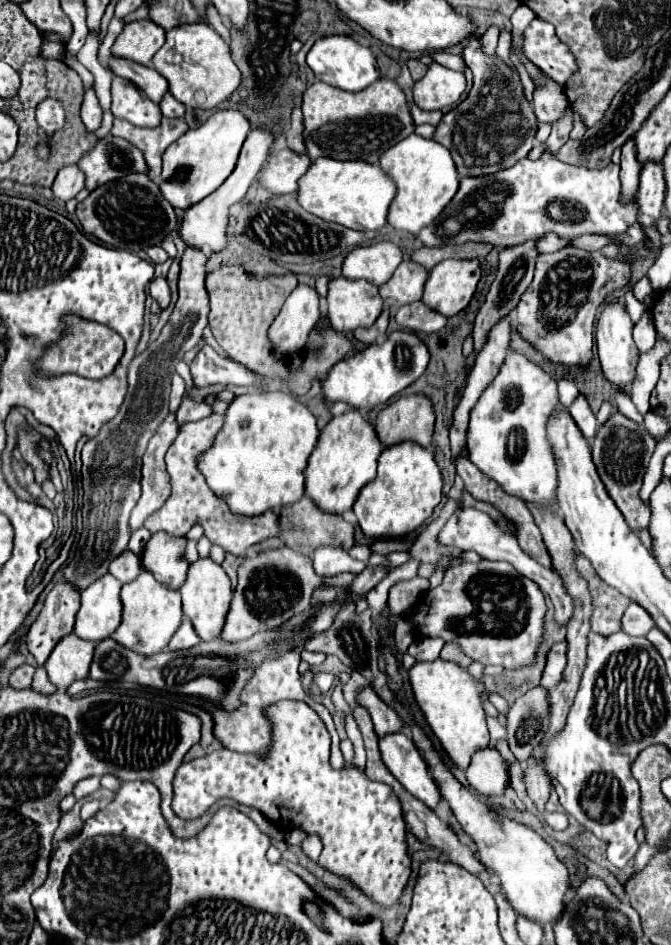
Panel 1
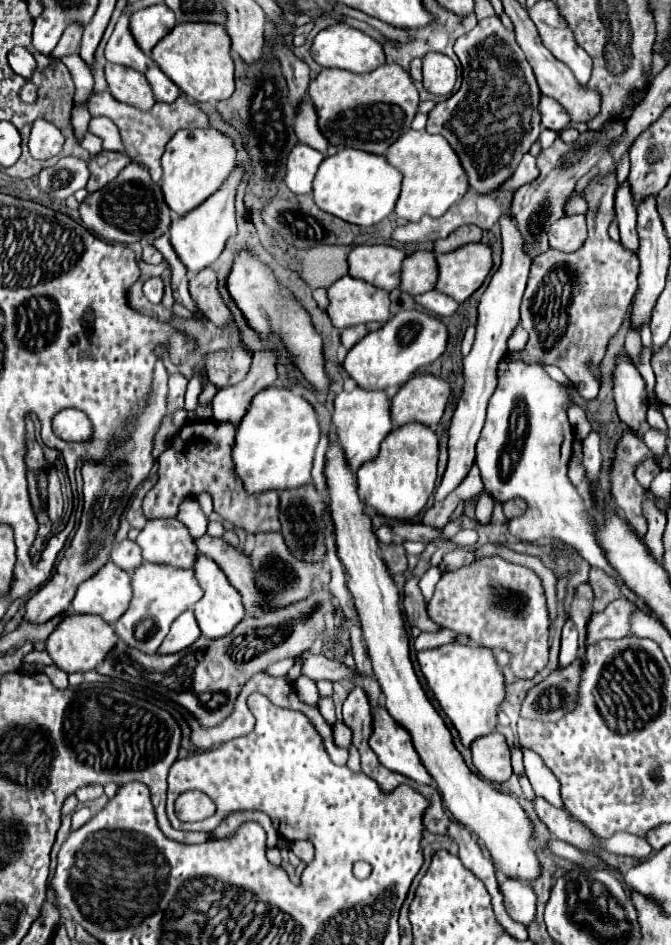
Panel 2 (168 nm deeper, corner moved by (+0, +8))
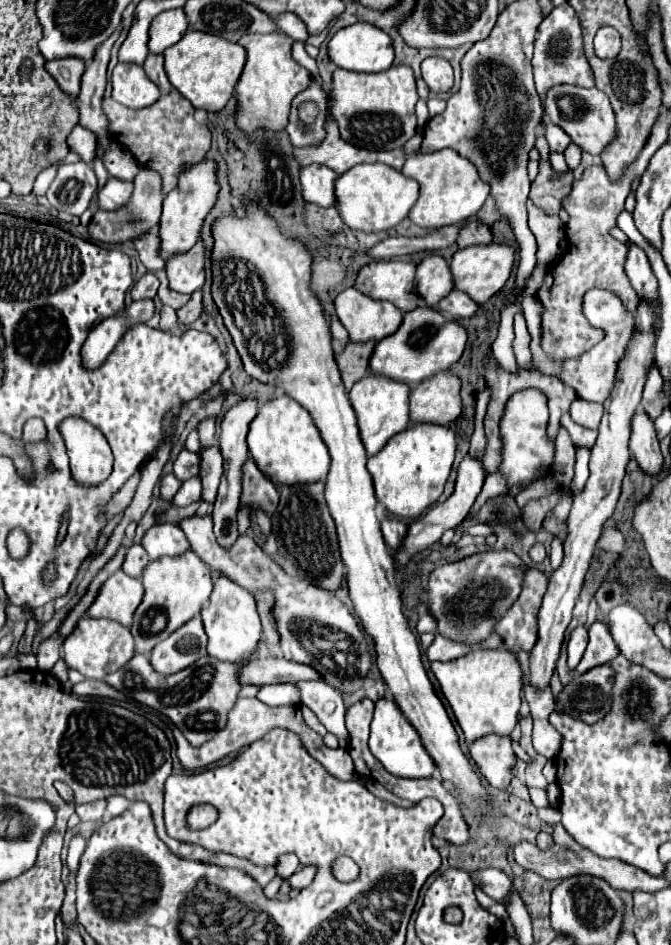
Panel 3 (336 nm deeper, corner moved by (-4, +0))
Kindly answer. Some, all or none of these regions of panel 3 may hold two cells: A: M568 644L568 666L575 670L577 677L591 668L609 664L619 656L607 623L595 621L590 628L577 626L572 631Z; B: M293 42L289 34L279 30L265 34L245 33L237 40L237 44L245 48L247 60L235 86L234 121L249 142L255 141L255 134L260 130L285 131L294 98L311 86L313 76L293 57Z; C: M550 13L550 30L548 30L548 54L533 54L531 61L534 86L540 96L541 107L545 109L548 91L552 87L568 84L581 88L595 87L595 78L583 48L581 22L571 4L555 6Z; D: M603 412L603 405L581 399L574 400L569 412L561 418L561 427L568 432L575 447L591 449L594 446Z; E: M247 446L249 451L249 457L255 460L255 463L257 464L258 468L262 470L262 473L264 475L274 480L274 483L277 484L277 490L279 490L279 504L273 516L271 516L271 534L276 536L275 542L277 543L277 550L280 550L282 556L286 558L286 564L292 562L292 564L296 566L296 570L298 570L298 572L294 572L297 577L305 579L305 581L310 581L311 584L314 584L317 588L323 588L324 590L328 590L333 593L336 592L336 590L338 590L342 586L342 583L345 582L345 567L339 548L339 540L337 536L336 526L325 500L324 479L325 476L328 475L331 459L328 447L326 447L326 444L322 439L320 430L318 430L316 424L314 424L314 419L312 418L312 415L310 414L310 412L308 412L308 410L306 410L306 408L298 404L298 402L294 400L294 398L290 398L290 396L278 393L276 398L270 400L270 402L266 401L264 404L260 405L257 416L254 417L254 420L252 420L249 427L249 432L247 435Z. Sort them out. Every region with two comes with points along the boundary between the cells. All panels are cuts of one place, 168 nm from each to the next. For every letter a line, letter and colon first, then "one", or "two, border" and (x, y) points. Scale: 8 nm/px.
A: two, border (587, 629), (588, 641), (575, 669)
B: one
C: one
D: two, border (569, 412), (570, 418), (575, 423), (598, 431)
E: two, border (323, 480), (320, 479), (305, 484), (277, 484)

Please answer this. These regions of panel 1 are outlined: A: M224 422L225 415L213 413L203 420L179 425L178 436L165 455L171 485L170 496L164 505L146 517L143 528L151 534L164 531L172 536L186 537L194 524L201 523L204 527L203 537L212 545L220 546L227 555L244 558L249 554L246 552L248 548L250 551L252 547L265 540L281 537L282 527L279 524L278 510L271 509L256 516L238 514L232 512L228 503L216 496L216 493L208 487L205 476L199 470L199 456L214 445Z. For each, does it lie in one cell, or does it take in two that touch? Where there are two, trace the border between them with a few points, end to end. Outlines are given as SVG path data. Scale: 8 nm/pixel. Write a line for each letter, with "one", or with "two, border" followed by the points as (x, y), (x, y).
A: one

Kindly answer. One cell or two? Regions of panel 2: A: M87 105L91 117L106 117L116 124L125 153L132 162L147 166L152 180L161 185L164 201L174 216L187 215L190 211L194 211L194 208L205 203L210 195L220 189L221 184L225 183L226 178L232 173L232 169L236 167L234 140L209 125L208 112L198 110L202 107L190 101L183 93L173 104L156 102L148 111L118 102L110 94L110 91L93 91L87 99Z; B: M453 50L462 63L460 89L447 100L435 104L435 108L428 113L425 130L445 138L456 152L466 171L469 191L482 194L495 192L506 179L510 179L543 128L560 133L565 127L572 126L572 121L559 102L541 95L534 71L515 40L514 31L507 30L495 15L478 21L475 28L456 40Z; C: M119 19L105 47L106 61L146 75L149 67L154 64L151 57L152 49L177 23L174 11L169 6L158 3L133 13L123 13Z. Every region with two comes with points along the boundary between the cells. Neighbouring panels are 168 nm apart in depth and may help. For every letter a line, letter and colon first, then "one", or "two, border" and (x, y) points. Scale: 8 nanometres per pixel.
A: two, border (209, 126), (180, 128), (171, 136), (160, 159), (161, 184)
B: two, border (541, 95), (538, 99), (537, 109), (543, 127)
C: two, border (131, 13), (128, 18), (129, 32), (135, 43), (146, 54), (150, 55)

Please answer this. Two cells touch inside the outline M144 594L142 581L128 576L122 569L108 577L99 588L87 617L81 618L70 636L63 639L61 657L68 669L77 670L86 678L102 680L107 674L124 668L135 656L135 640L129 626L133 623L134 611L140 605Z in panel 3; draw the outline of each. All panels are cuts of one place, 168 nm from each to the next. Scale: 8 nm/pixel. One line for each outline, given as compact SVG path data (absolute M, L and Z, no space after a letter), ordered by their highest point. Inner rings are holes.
M119 569L99 588L98 596L87 611L87 617L114 620L129 627L143 594L142 581Z
M81 618L70 636L63 639L61 646L61 657L68 665L68 669L77 670L86 678L94 680L102 680L107 674L124 668L133 656L135 656L135 640L130 628L108 619Z

